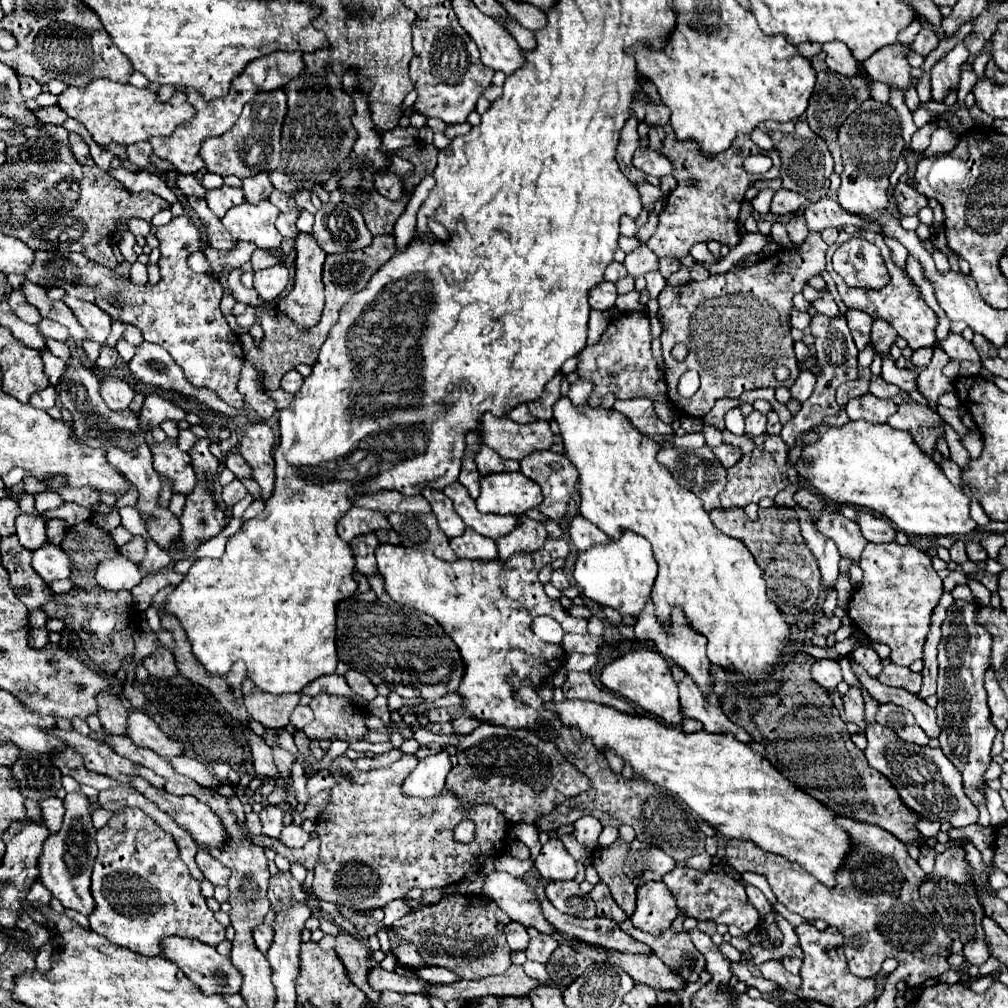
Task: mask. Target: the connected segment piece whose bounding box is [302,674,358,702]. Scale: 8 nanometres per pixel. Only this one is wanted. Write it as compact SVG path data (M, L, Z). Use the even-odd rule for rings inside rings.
M328 674L328 676L320 676L318 680L314 680L312 684L308 684L308 688L302 690L308 696L318 696L318 694L332 694L332 696L344 696L352 702L356 702L356 694L350 690L348 682L344 676L338 674Z

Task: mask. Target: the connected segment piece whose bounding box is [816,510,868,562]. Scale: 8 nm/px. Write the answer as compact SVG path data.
M824 510L820 514L820 518L816 520L816 530L820 534L828 536L830 540L834 540L842 558L850 558L854 562L860 560L860 554L862 554L864 546L868 544L866 538L862 536L858 524L850 522L848 518L840 516L838 512Z

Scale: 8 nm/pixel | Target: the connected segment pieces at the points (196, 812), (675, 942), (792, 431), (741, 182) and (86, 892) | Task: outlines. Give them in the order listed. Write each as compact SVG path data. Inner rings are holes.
M134 778L132 786L150 802L154 802L160 810L170 814L180 824L180 828L188 830L198 846L226 846L226 830L220 818L206 804L200 804L194 796L174 796L168 792L158 792L144 778Z
M630 920L622 922L620 928L630 934L634 940L644 942L652 948L652 952L668 966L672 968L676 974L680 974L682 978L686 978L688 982L696 982L700 972L706 970L706 960L704 956L696 950L696 946L692 944L690 936L686 932L676 934L672 928L668 928L666 932L662 932L660 936L652 936L648 932L636 930L632 926Z
M816 314L816 316L812 316L810 330L812 330L812 336L816 338L814 348L818 352L818 366L822 368L822 374L816 380L812 396L802 404L802 410L796 416L792 416L792 420L788 424L784 424L784 428L782 428L780 438L784 440L784 444L786 444L788 450L794 448L798 434L808 432L812 426L820 424L824 416L834 416L834 414L840 412L840 406L836 404L836 388L842 382L846 382L846 380L856 380L858 378L858 368L856 368L858 348L854 346L852 334L850 334L850 330L846 326L846 318L844 316L830 318L830 316Z
M736 136L736 140L732 142L732 148L728 148L728 152L724 152L722 156L726 158L702 158L698 160L698 166L678 166L678 172L674 172L676 176L676 190L672 190L666 198L666 206L658 216L658 228L652 234L652 238L646 242L648 248L656 254L656 256L686 256L688 250L696 244L696 242L710 242L716 240L724 246L728 246L730 250L734 246L740 244L740 236L738 236L738 212L740 212L740 204L744 200L744 192L750 188L752 180L756 178L778 178L780 176L780 156L776 150L768 150L762 152L754 142L750 142L748 136ZM750 154L766 154L772 158L772 168L766 174L748 174L742 168L744 158L748 158Z
M72 792L64 800L66 814L64 814L64 826L58 834L48 836L44 842L44 850L40 854L40 876L38 880L52 892L52 896L70 910L76 910L80 914L88 914L94 908L92 892L90 892L90 874L92 864L96 860L96 828L92 826L90 812L88 812L88 798L82 792Z

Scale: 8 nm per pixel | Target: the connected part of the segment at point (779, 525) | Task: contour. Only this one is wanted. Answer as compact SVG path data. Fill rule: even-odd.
M741 507L730 508L730 510L716 508L710 512L710 520L724 534L738 538L746 544L754 554L758 566L764 570L764 580L768 586L768 598L772 602L776 602L776 606L784 614L798 616L798 614L804 614L810 608L814 608L814 604L820 596L820 570L816 564L816 558L812 556L810 548L806 546L802 534L800 534L794 510L779 507L782 512L790 512L792 514L792 518L790 518L784 515L772 516L772 512L770 512L772 508L759 509L759 516L756 520L749 520ZM784 517L789 518L789 521L784 522ZM786 530L790 530L790 532L786 532Z

